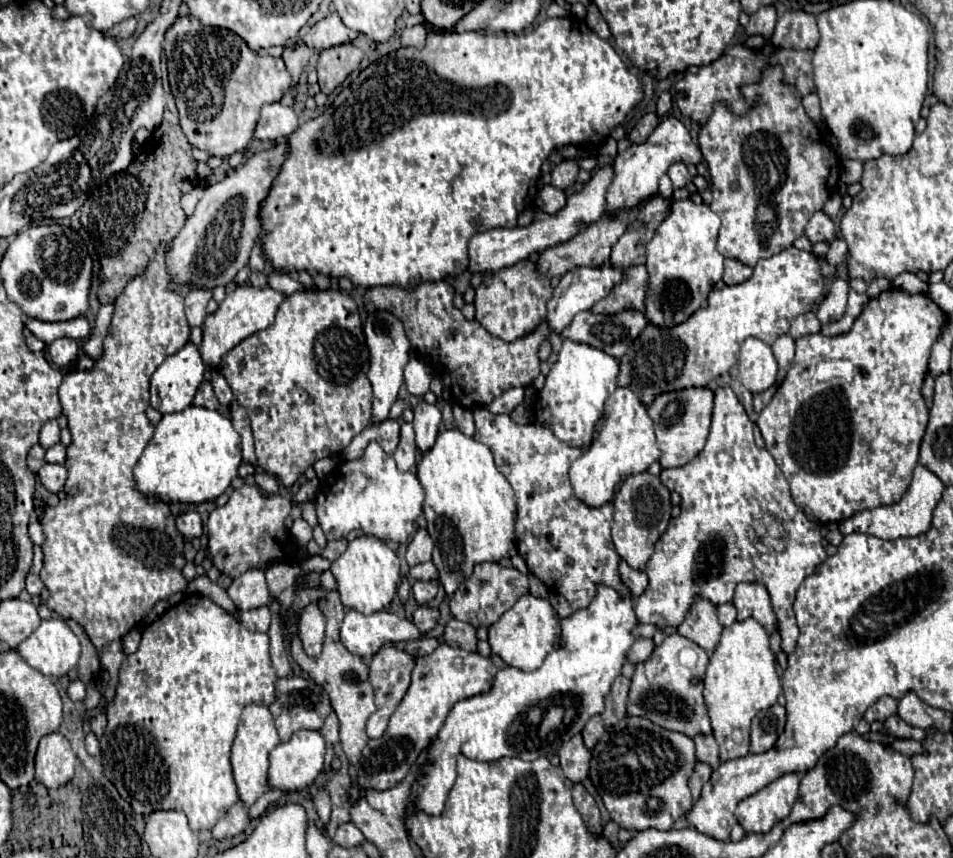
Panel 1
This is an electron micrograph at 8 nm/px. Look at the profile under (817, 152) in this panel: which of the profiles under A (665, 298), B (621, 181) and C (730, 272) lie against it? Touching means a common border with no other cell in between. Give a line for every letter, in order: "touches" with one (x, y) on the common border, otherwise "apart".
A: touches (718, 231)
B: touches (700, 151)
C: touches (739, 261)

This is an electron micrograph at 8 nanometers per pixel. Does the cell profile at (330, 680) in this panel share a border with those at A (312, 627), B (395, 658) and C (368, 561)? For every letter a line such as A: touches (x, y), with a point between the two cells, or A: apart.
A: touches (325, 629)
B: touches (374, 700)
C: touches (340, 599)

